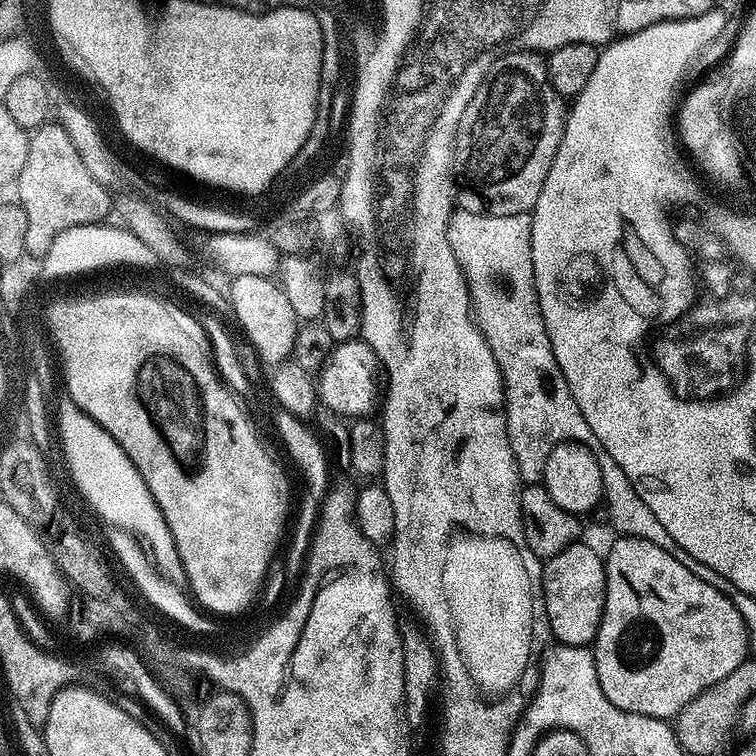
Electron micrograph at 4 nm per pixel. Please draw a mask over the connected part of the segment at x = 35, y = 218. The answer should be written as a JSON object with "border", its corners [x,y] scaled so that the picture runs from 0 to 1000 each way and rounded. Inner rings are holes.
{"border":[[[61,164],[46,171],[38,179],[34,198],[34,220],[29,220],[29,230],[19,239],[19,250],[24,258],[25,270],[34,278],[34,335],[38,340],[56,341],[66,331],[66,325],[85,304],[110,296],[132,296],[146,280],[144,250],[131,243],[114,225],[112,216],[103,209],[103,202],[93,189],[91,181],[78,164]]]}

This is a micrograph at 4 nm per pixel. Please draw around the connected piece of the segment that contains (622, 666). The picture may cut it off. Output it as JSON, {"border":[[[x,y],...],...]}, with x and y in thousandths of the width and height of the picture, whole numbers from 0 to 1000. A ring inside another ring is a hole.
{"border":[[[820,709],[802,729],[799,758],[802,796],[786,866],[796,918],[812,934],[872,952],[892,950],[929,913],[991,872],[989,835],[971,796],[913,759],[876,722]]]}

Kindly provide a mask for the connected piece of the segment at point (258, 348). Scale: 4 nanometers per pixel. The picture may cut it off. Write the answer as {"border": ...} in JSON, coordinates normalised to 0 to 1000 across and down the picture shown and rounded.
{"border":[[[320,362],[311,366],[306,372],[307,389],[304,388],[304,398],[310,415],[312,417],[311,427],[328,443],[327,454],[336,462],[340,472],[345,478],[349,476],[358,484],[369,484],[388,470],[392,459],[392,442],[394,438],[394,425],[389,415],[389,405],[384,405],[384,394],[378,394],[376,382],[361,366],[343,366],[340,364]]]}

